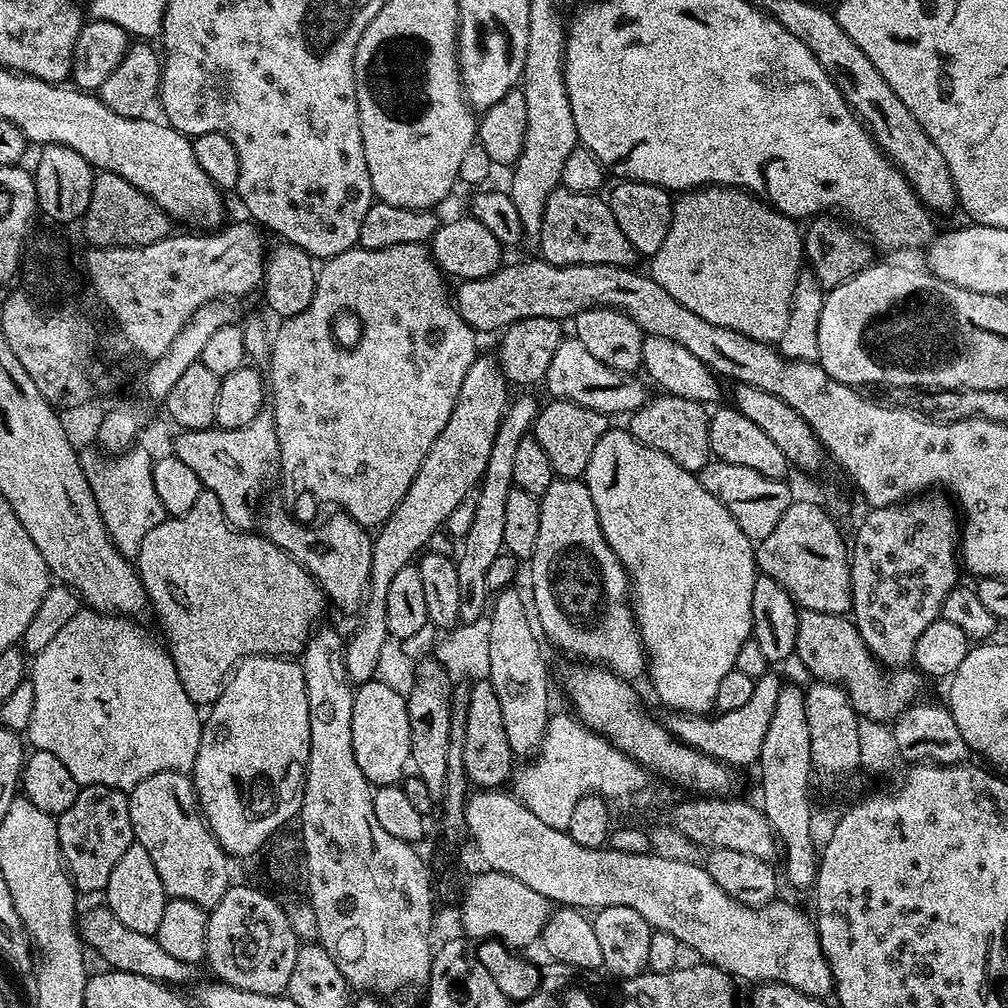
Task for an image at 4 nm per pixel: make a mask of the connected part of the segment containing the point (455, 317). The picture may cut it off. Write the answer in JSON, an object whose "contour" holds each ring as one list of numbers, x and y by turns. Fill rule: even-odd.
{"contour":[[403,244,382,250,370,250,357,246,337,256,331,256,329,260,319,265,316,273,314,302,310,302,310,306,306,306,302,314,287,317,281,323,284,325,274,332,271,337,270,407,278,430,279,471,284,472,282,500,288,506,292,506,296,500,295,511,301,517,310,515,316,508,316,500,321,500,324,504,332,504,328,506,335,506,337,509,350,513,359,524,379,526,390,518,398,502,402,502,406,490,410,490,410,482,414,482,414,474,418,474,430,446,434,446,438,434,442,434,442,426,450,422,454,402,458,402,458,390,462,390,462,378,466,378,466,370,470,370,470,366,476,361,478,355,478,349,476,349,478,333,460,316,453,297,450,295,450,288,448,292,444,280,446,281,445,273,440,271,440,267,432,258,431,251,424,244],[343,313,352,313,360,320,360,340,350,349,340,347,330,331,333,321]]}

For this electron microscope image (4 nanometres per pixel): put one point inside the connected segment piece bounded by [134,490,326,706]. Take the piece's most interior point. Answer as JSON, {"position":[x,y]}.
{"position":[221,594]}

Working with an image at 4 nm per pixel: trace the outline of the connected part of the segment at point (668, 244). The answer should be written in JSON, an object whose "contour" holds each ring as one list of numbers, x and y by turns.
{"contour":[[705,186,695,190,689,190,675,197,672,205,672,221,670,222,670,230,666,234,666,242,662,242,662,246,651,257,650,275,654,282,658,282,658,286,662,286,662,290,667,290,673,298,678,298,678,302,682,302,682,306,686,306,686,310,694,310,694,314,698,314,698,318,706,318,706,322,714,322,714,326,726,326,735,332,741,332,743,336,748,336,752,340,761,342,779,342,782,333,786,330,786,322,790,322,790,302,794,294,794,286,796,285,796,277,802,271,802,257,804,256,804,241,802,232,797,221,790,216,783,216,776,211,771,204,755,197,747,190,738,188,726,188,723,186]]}

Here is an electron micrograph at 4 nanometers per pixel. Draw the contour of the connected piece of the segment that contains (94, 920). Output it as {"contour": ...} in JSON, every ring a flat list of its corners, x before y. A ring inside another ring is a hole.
{"contour":[[107,906,100,908,88,908,75,917,74,923,79,931,80,939,89,949,92,948,98,955,104,956,109,969,117,972,129,972,130,974,142,974,142,978,156,980,160,984,169,986,181,986,187,980,201,979,201,965,181,962,172,957,156,940,155,936,138,934,138,930,130,930,130,926,122,926,118,918]]}

